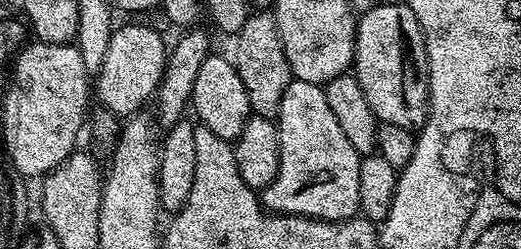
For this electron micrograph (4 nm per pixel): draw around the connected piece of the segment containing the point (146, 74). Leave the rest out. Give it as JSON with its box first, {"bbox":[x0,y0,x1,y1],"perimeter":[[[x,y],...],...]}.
{"bbox":[95,23,167,117],"perimeter":[[[125,23],[114,30],[111,45],[107,45],[107,57],[95,73],[95,99],[114,117],[138,114],[145,102],[152,100],[161,86],[165,72],[167,43],[153,27],[145,23]]]}

